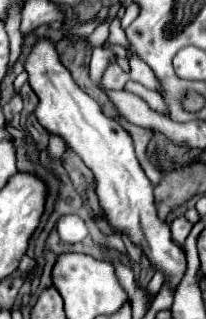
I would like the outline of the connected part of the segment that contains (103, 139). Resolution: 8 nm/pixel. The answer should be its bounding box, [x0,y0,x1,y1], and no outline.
[24,39,186,287]

